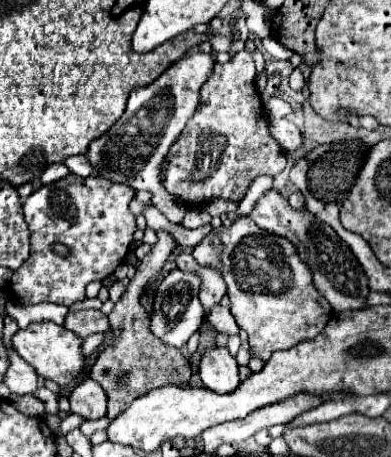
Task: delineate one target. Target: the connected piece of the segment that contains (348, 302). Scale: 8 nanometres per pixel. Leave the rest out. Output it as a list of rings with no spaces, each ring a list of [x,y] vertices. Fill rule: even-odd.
[[[268,191],[260,197],[258,205],[250,213],[250,219],[256,225],[260,225],[262,229],[266,229],[268,233],[282,235],[296,245],[300,259],[312,269],[314,285],[326,297],[326,301],[332,305],[334,313],[366,307],[366,299],[370,293],[366,273],[364,273],[362,265],[358,265],[358,259],[350,251],[350,247],[330,229],[330,225],[322,225],[322,221],[312,217],[306,209],[302,209],[302,211],[292,209],[288,199],[284,199],[276,191]]]

